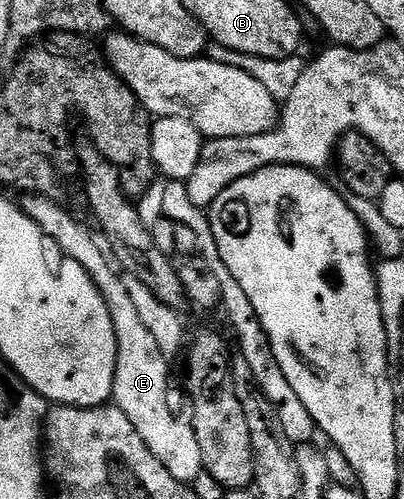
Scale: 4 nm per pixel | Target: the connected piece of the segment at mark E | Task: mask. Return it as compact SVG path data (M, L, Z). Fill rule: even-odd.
M28 195L23 200L24 214L34 219L34 223L38 223L38 227L42 227L42 231L50 235L54 243L58 243L58 247L67 257L74 259L74 263L78 263L88 272L90 279L106 299L106 307L114 323L114 335L118 343L116 374L112 388L112 401L116 408L124 412L130 423L134 423L134 431L142 435L142 443L146 443L150 451L154 451L162 467L166 467L166 471L170 471L174 479L185 483L195 482L204 468L202 451L198 451L198 439L191 424L187 420L176 421L171 407L168 406L169 358L162 355L154 335L150 335L150 327L142 323L142 315L138 315L138 311L134 308L121 274L114 268L109 254L102 248L99 240L96 242L92 238L91 231L86 226L79 225L66 210L52 201L54 199L46 195Z

